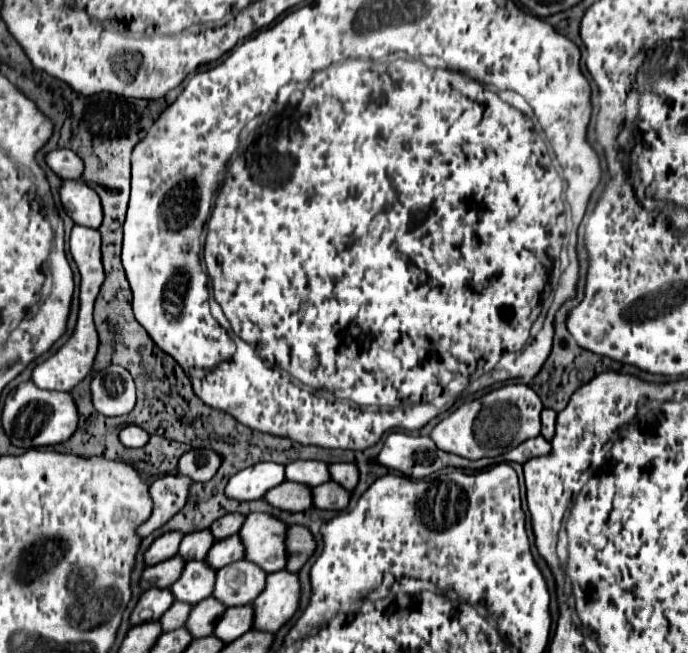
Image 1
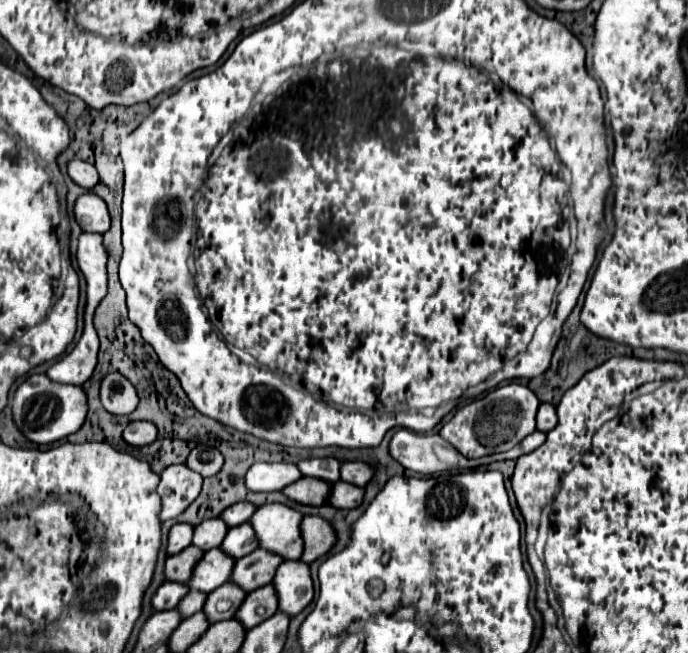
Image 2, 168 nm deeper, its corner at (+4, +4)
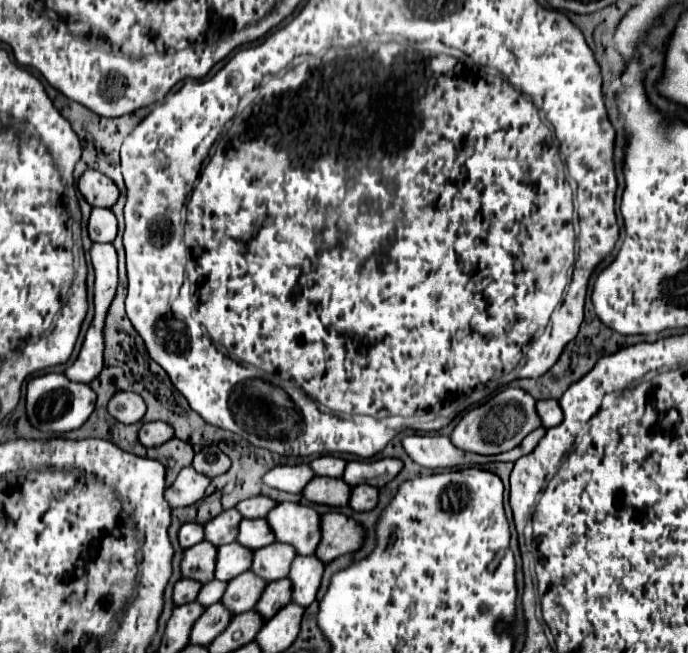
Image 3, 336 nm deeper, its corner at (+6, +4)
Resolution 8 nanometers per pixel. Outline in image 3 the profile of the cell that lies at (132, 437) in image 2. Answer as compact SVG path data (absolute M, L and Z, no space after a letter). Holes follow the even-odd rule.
M152 421L152 423L144 423L140 427L138 437L140 437L140 443L144 447L158 447L158 445L162 445L174 437L174 429L168 427L168 423Z

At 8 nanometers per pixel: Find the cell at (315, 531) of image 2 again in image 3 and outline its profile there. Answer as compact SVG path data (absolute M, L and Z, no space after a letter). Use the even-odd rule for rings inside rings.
M326 513L322 517L322 541L316 549L320 561L330 563L340 555L354 553L362 547L366 529L342 513Z

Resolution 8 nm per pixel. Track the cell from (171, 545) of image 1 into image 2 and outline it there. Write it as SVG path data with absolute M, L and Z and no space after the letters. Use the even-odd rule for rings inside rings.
M176 523L170 533L168 533L168 545L166 545L166 553L168 555L176 555L178 551L186 549L192 543L192 525L188 523Z

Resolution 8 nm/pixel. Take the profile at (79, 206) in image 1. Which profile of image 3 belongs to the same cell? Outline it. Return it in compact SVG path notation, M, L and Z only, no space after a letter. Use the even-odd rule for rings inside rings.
M92 209L88 233L92 243L112 243L118 233L118 221L110 209Z

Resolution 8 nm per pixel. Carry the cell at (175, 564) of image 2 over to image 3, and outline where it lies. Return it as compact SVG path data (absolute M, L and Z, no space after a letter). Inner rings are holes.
M202 541L184 551L182 559L182 575L196 579L200 583L208 583L214 579L214 555L216 547L208 541Z

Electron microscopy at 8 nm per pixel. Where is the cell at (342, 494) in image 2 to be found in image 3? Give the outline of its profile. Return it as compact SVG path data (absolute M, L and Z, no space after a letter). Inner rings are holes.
M358 485L352 489L350 507L354 511L372 511L378 505L378 489L370 485Z

